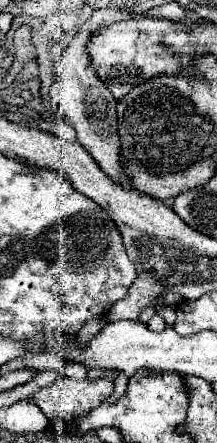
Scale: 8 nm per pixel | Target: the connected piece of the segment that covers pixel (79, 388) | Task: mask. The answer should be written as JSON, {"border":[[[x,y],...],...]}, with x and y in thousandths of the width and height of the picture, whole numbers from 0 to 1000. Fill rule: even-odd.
{"border":[[[313,849],[267,853],[240,871],[184,876],[147,898],[129,898],[138,907],[157,907],[203,935],[221,935],[221,948],[341,948],[369,944],[378,935],[406,935],[415,926],[452,921],[488,898],[507,898],[525,885],[525,858],[332,858]]]}

